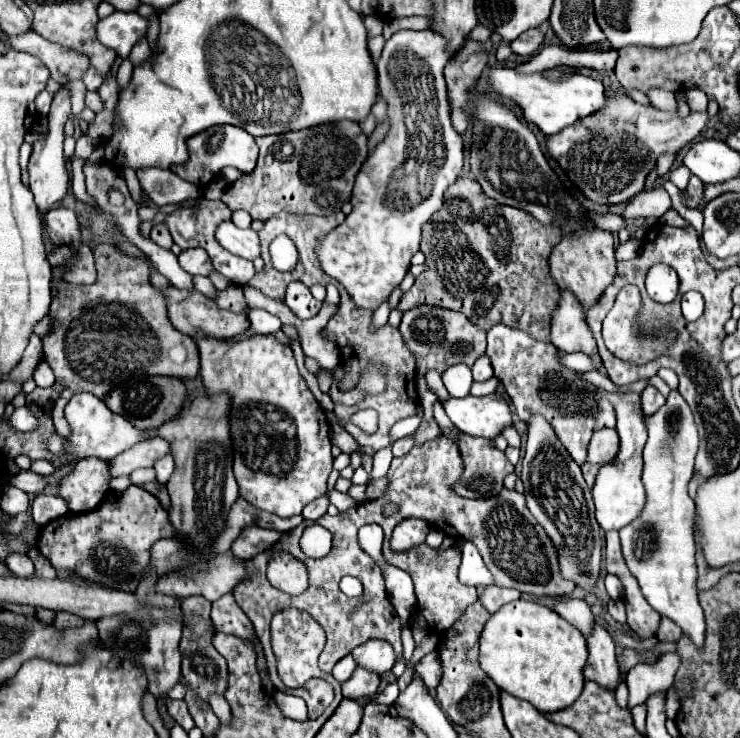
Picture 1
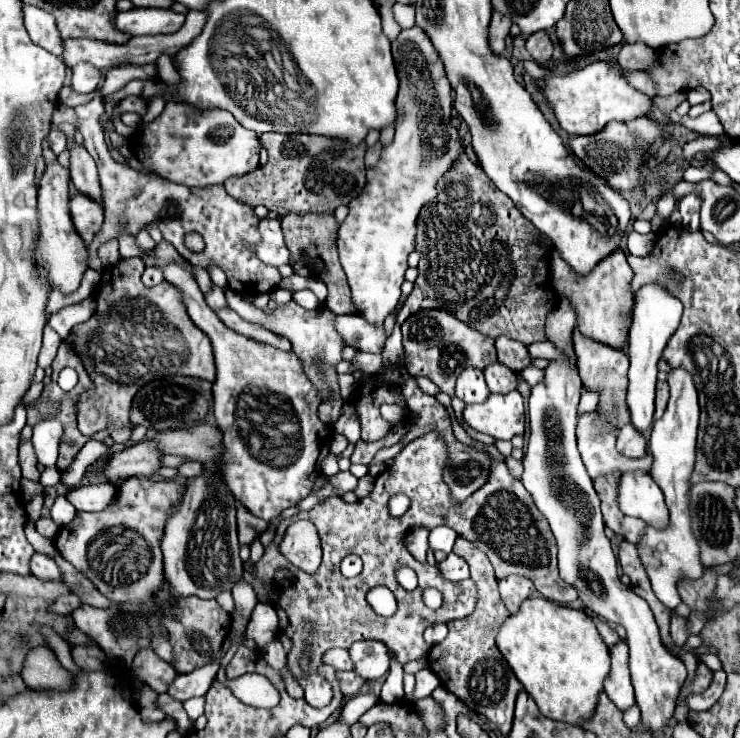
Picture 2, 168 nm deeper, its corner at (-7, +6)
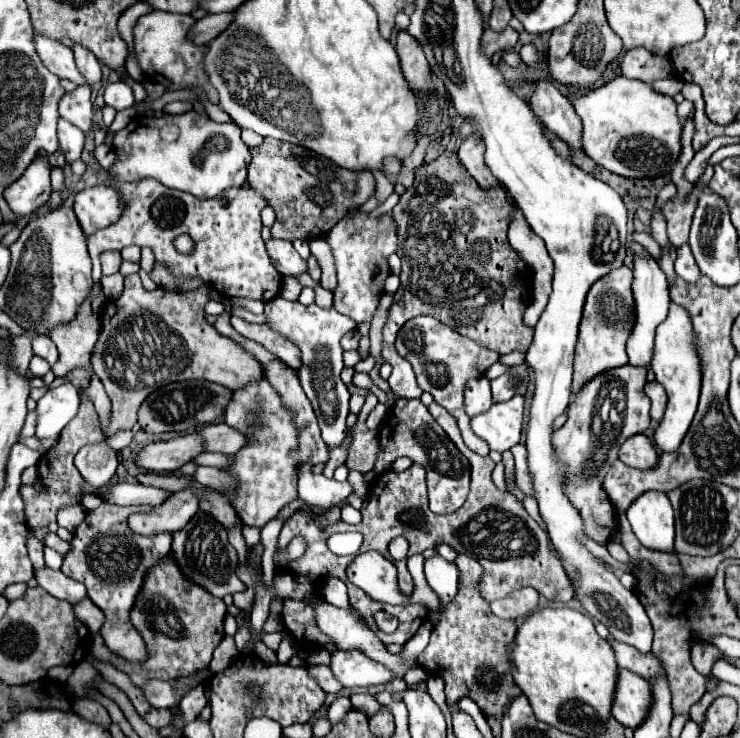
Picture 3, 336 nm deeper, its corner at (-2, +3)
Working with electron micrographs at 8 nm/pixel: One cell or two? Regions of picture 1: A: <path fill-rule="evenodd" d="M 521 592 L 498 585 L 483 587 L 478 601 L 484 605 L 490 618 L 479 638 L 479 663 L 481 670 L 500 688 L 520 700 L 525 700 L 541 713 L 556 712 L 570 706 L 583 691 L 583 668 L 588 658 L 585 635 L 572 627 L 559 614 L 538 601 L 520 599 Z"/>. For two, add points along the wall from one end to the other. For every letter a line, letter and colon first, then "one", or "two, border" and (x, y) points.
A: two, border (519, 599), (504, 603), (490, 615)

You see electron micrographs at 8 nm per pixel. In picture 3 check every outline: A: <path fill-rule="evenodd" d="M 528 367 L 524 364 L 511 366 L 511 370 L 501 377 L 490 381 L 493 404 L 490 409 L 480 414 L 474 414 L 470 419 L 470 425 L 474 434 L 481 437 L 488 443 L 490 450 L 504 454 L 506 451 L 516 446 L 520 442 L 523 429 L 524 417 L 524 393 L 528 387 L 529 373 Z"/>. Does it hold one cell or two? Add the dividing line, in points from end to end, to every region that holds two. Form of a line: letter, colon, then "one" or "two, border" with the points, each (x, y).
A: two, border (523, 395), (514, 394), (507, 400), (493, 402)

